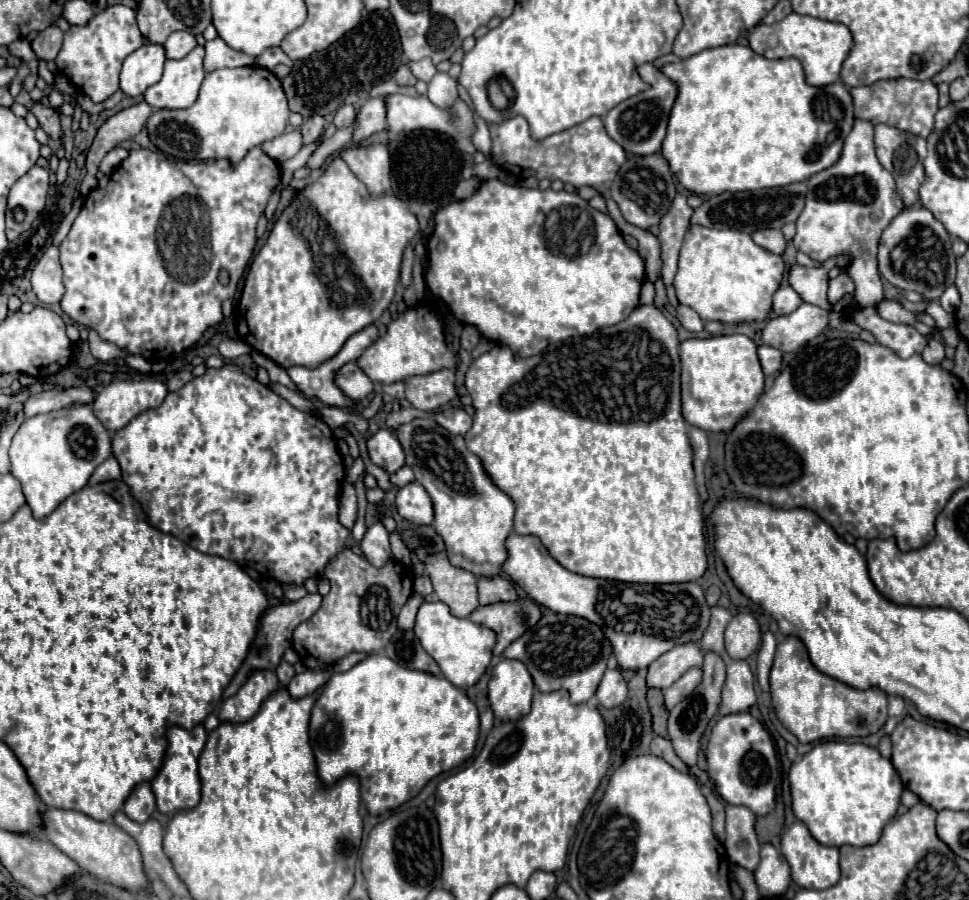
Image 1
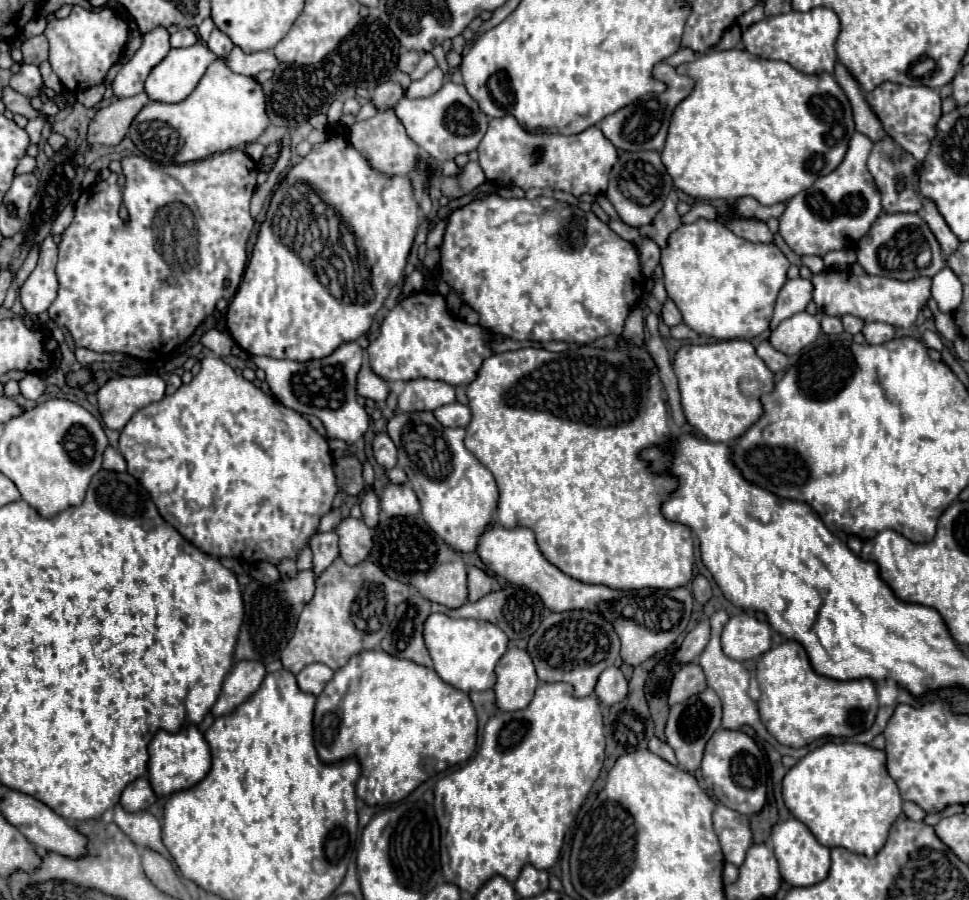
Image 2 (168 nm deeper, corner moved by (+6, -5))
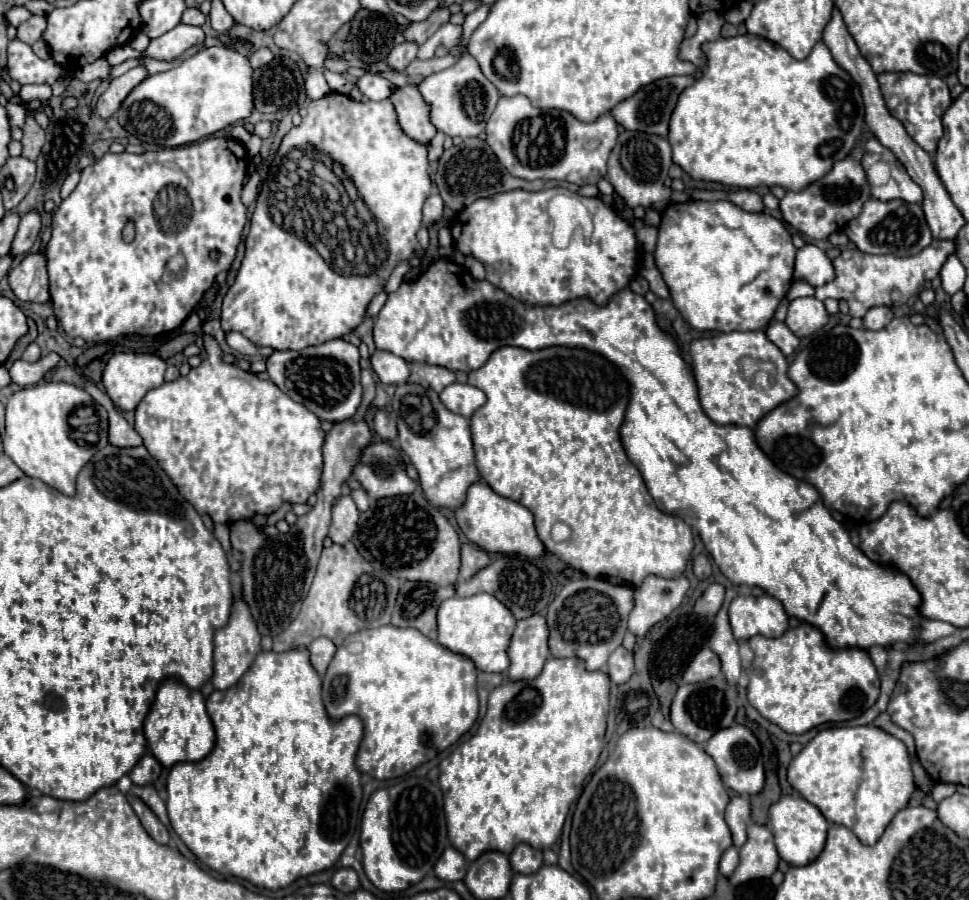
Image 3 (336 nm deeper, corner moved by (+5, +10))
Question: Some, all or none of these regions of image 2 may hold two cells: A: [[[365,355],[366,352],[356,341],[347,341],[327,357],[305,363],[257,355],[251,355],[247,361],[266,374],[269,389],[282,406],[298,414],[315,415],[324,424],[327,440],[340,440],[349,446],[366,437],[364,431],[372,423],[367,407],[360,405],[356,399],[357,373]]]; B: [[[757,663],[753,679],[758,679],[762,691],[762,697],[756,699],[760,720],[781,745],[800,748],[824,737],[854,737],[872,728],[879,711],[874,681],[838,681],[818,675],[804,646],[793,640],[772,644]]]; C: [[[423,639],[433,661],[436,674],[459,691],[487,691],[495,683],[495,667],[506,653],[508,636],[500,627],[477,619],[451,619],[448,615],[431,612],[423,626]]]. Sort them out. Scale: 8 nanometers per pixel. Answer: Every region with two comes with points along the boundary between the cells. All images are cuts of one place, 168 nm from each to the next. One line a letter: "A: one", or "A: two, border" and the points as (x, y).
A: one
B: one
C: one

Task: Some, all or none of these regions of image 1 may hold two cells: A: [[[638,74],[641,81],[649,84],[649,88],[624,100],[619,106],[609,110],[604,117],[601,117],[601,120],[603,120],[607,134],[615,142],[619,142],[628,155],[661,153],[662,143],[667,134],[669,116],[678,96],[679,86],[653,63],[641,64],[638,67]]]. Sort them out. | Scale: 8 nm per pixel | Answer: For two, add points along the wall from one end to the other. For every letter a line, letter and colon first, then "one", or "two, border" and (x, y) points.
A: one

